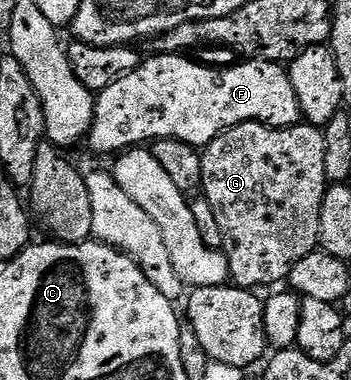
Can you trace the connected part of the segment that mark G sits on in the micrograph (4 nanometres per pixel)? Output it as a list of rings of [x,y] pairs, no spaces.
[[[245,122],[226,130],[201,151],[201,193],[208,200],[220,224],[222,250],[230,265],[233,285],[247,288],[270,286],[289,279],[292,268],[304,256],[319,249],[320,204],[324,204],[327,180],[324,172],[324,136],[319,127],[265,126],[262,122]]]

